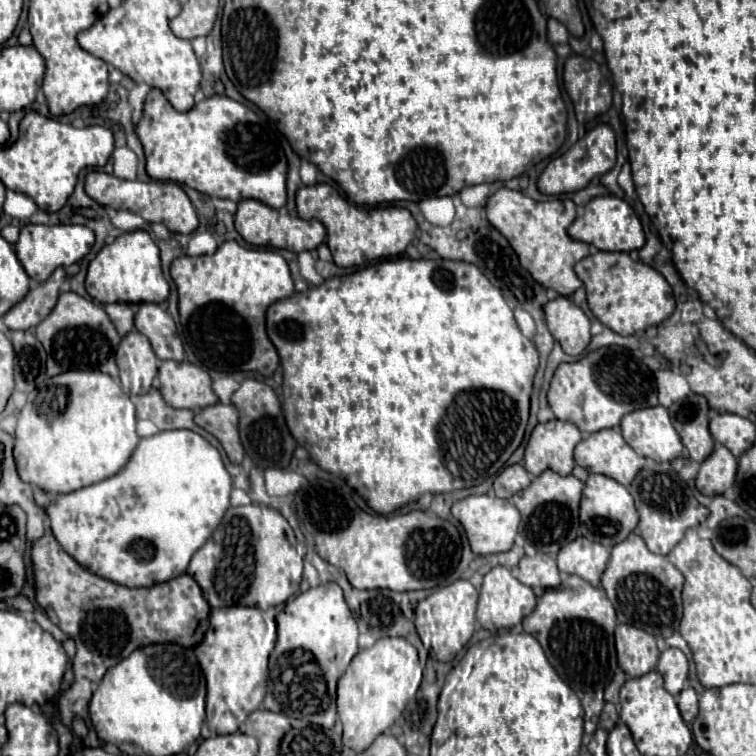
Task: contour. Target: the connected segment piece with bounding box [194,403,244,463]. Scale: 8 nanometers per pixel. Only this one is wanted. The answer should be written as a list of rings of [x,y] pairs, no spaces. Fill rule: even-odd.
[[[216,403],[210,407],[204,407],[194,417],[196,425],[206,429],[210,435],[214,435],[220,445],[224,447],[228,459],[232,463],[240,463],[244,457],[244,449],[238,437],[238,411],[234,405]]]

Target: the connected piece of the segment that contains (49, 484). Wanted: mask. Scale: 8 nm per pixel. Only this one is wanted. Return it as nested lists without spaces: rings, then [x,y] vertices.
[[[68,371],[44,381],[22,407],[14,459],[24,483],[36,485],[48,495],[60,495],[120,473],[138,441],[134,403],[110,375]]]

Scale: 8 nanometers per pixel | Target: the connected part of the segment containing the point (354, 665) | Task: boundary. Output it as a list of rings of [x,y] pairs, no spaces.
[[[402,637],[378,639],[372,647],[356,653],[338,681],[338,717],[344,725],[342,743],[362,753],[372,741],[396,723],[408,699],[418,691],[422,669],[416,669],[418,651]]]

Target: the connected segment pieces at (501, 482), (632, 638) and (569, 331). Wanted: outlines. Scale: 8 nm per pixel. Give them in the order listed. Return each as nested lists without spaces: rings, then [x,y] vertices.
[[[510,465],[494,479],[494,493],[496,497],[510,499],[514,493],[526,489],[528,485],[530,485],[530,473],[522,465]]]
[[[632,625],[616,627],[616,653],[620,669],[630,677],[640,677],[656,667],[660,651],[656,639]]]
[[[556,297],[544,305],[550,333],[562,345],[564,353],[580,355],[590,343],[590,321],[586,313],[568,297]]]

